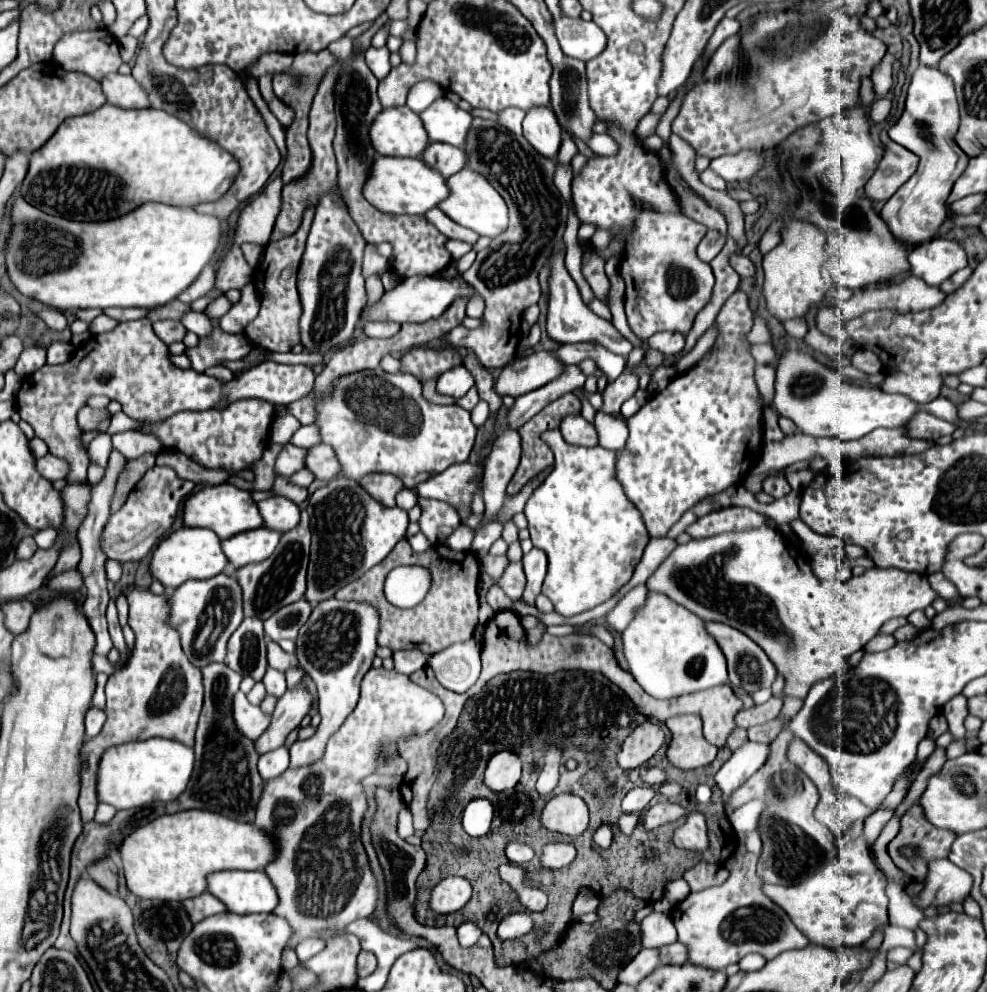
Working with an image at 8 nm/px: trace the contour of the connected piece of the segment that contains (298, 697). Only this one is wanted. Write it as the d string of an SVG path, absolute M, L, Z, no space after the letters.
M302 681L296 687L286 689L286 693L276 703L268 731L264 731L264 737L256 741L258 751L266 753L284 745L288 733L300 725L300 721L304 719L304 715L308 715L312 705L314 705L314 695Z

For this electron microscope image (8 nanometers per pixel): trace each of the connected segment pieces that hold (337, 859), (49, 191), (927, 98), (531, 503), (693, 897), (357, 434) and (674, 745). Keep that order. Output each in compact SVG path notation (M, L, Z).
M384 667L370 669L362 679L362 693L356 709L328 739L324 755L312 765L286 769L282 775L264 781L254 823L278 839L280 855L276 863L268 865L264 871L280 895L280 907L276 907L274 913L284 915L284 919L288 919L296 931L296 939L292 939L288 947L296 947L300 941L316 937L316 933L324 927L344 927L350 921L366 919L374 913L378 905L378 879L372 873L366 849L362 845L362 821L368 809L362 779L376 773L376 769L384 765L388 751L398 753L398 743L402 739L428 733L442 721L442 717L442 701L424 687L418 687L408 675L388 671Z
M106 103L104 107L100 107L94 113L86 113L86 115L66 119L58 127L58 131L52 135L52 139L48 139L48 143L40 151L32 153L30 169L28 169L28 175L22 183L20 193L30 205L34 205L36 209L40 209L48 215L58 215L58 217L64 217L64 219L70 219L70 221L110 221L110 219L118 219L118 217L134 211L136 207L140 207L142 203L148 203L148 201L170 203L170 205L178 205L178 207L196 207L196 205L206 203L206 201L218 201L220 195L224 195L232 187L238 173L240 173L240 165L238 165L236 159L232 159L232 153L228 153L216 141L212 141L208 137L202 137L194 127L190 127L182 119L178 119L174 115L168 115L162 109L152 109L152 107L148 107L148 109L122 109L122 107Z
M920 65L918 71L912 75L912 81L910 81L910 87L908 87L906 109L904 109L902 117L896 121L896 125L890 127L890 131L888 131L890 139L894 143L906 147L914 155L918 155L920 163L918 163L916 173L884 203L884 207L880 211L882 221L888 225L892 235L904 245L920 245L920 243L932 239L940 231L942 223L946 221L947 211L950 209L950 206L946 204L946 199L948 199L956 179L964 173L964 169L970 161L968 155L964 155L964 151L960 151L960 147L954 141L956 131L958 131L958 103L956 103L956 93L954 93L952 79L948 79L946 75L942 75L934 67Z
M548 429L542 433L542 441L552 449L556 463L554 471L546 481L532 493L526 503L528 531L534 547L548 555L548 573L542 585L542 593L552 601L554 611L564 617L574 617L596 605L608 601L616 589L626 585L634 573L636 563L642 557L650 535L640 519L640 513L632 503L628 503L620 483L616 483L614 473L614 451L604 447L576 447L564 441L560 429Z
M742 849L732 861L726 863L730 877L720 887L690 893L672 909L678 941L688 945L690 963L720 971L730 963L738 963L748 953L760 953L766 959L774 959L782 951L808 945L808 939L796 929L786 911L762 891L764 881L756 873L758 859L758 853Z
M380 367L334 379L334 387L326 395L316 397L316 427L320 429L322 443L330 445L336 453L336 459L340 461L338 477L360 481L370 473L390 473L396 475L408 489L412 489L416 483L422 483L430 475L444 471L452 463L466 461L476 439L476 427L470 419L470 411L458 405L430 403L424 399L422 383L414 375L392 375Z
M680 715L666 721L666 727L672 731L672 743L668 745L668 761L680 769L698 769L710 765L716 757L718 747L708 743L702 735L702 721L698 715Z

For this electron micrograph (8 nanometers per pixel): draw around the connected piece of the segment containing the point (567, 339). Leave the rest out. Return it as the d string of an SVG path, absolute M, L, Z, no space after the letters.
M558 241L554 245L554 253L548 263L550 265L550 275L548 275L550 303L548 303L548 323L546 323L548 335L554 341L564 343L564 345L566 343L580 343L580 341L596 341L596 343L604 343L604 347L610 347L610 351L616 351L618 355L628 355L632 349L632 343L626 341L610 321L598 317L596 313L592 313L586 307L574 279L570 277L570 273L564 267L564 257L566 257L566 245L564 245L564 241Z

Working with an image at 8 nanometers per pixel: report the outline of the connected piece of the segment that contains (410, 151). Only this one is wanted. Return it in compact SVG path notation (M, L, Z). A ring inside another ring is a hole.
M404 107L382 109L370 131L372 147L388 157L420 157L430 145L422 119Z

